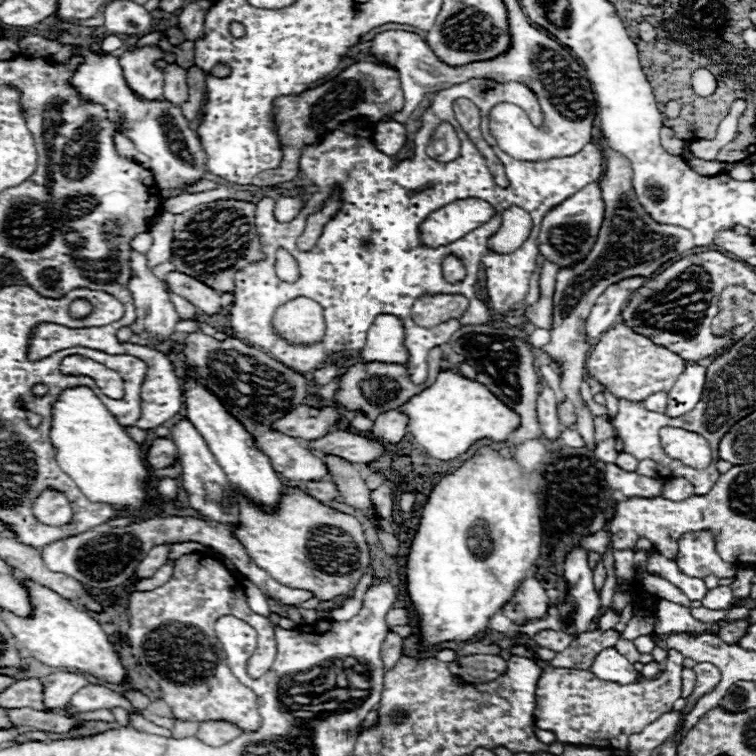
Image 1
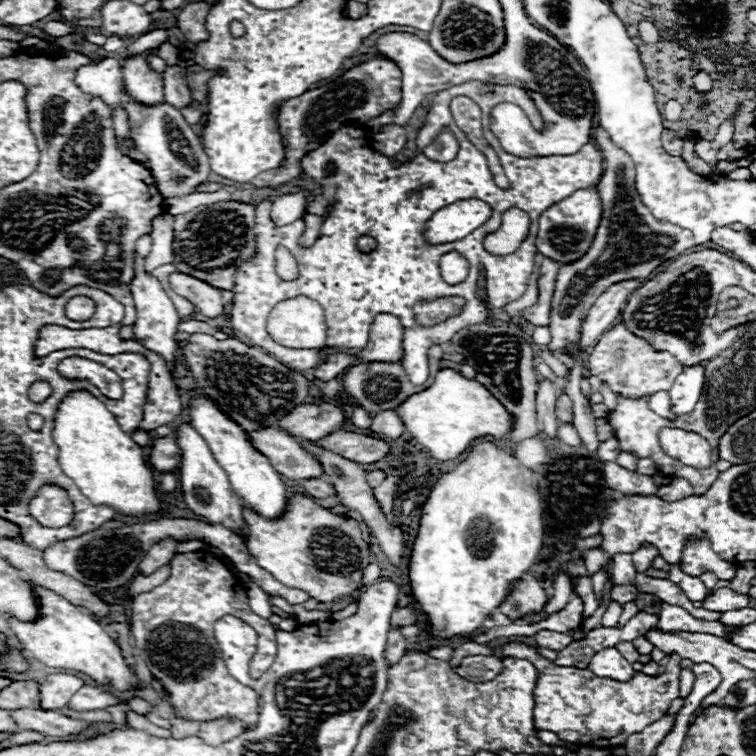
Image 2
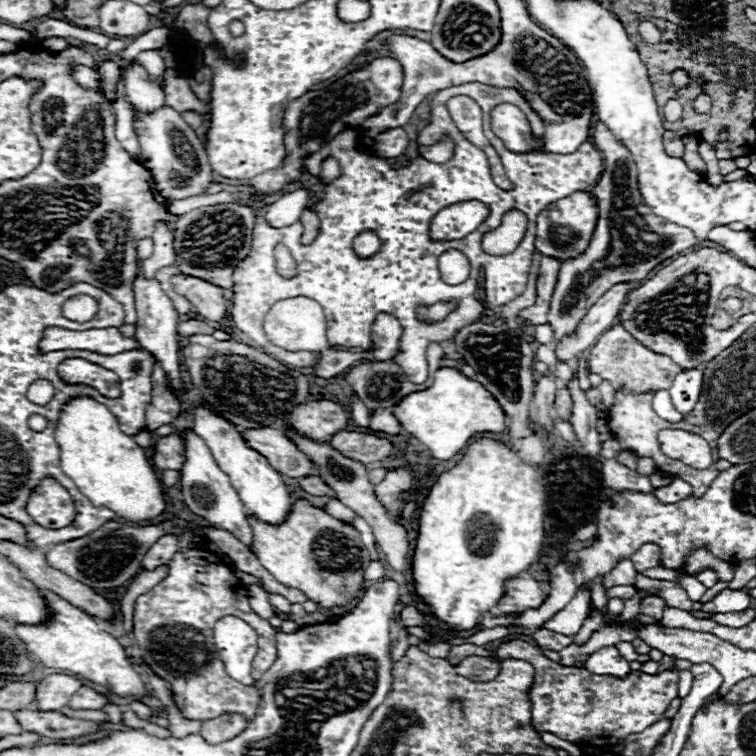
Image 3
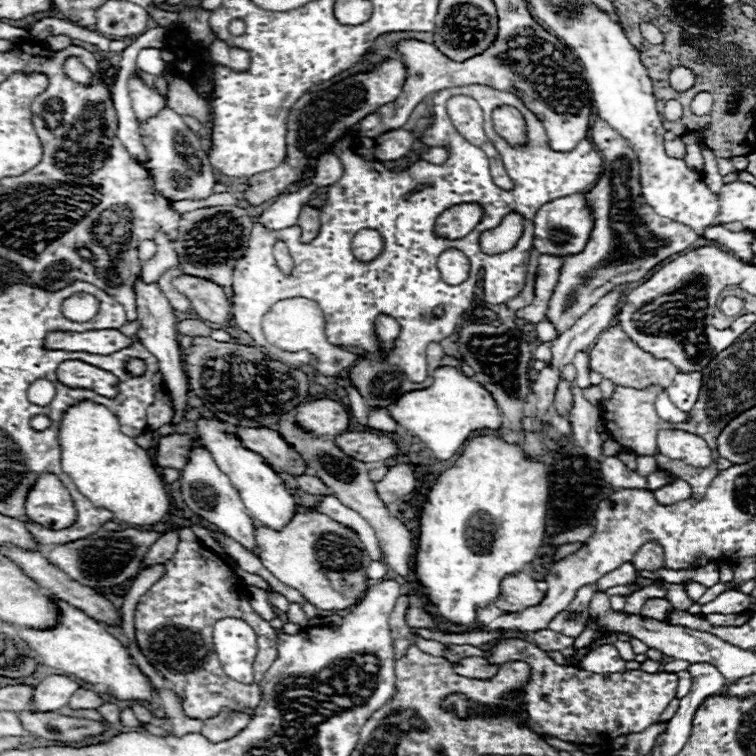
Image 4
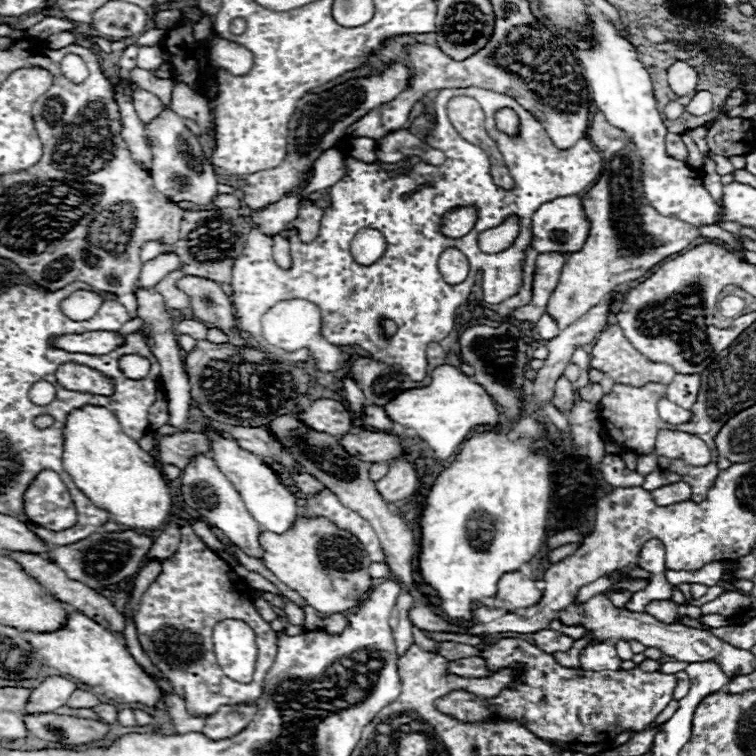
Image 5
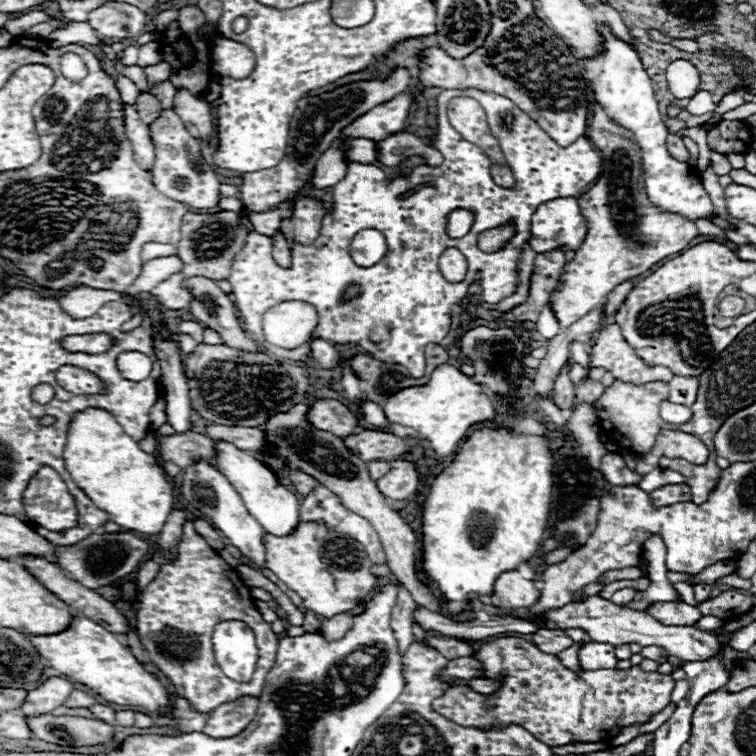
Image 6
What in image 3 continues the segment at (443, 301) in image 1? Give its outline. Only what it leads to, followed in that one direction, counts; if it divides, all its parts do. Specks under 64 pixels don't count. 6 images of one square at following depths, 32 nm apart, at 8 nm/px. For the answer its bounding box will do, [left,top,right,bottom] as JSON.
[416,302,454,322]

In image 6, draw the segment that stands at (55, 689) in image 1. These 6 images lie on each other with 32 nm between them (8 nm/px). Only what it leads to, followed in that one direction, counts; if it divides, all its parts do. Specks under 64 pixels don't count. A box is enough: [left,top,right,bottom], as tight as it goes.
[20,676,74,716]

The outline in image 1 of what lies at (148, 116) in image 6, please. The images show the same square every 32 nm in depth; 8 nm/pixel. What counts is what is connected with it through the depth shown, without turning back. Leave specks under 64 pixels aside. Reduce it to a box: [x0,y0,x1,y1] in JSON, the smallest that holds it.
[118,46,164,100]

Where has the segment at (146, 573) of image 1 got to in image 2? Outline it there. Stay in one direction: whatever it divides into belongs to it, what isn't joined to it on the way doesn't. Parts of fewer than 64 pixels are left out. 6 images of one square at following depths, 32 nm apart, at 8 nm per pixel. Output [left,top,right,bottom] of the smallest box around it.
[138,540,174,574]

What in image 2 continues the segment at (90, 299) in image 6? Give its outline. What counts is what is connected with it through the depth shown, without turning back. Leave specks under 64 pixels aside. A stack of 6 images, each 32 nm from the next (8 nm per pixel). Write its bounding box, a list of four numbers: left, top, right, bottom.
[66,296,94,320]

